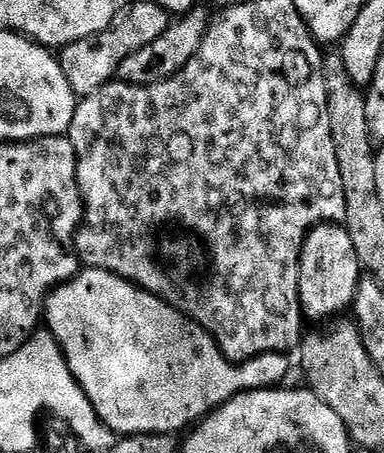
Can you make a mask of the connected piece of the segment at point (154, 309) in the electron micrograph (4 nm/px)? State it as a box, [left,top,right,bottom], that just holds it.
[45,268,291,436]

